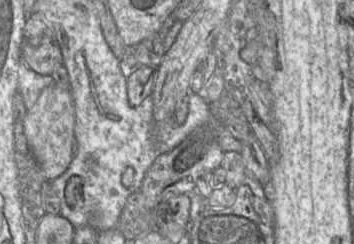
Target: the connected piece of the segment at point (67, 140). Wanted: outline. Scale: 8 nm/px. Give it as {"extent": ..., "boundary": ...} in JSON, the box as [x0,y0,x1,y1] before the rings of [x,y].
{"extent":[23,84,74,180],"boundary":[[[57,84],[44,88],[35,104],[27,110],[23,122],[24,133],[29,148],[47,180],[59,177],[72,160],[74,125],[74,102],[71,91]]]}

